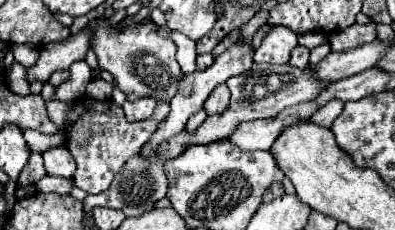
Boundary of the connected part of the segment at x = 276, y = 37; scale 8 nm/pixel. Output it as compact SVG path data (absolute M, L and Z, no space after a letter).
M273 26L265 36L263 44L255 50L255 62L269 64L287 64L291 50L297 46L297 34L287 30L285 26Z

